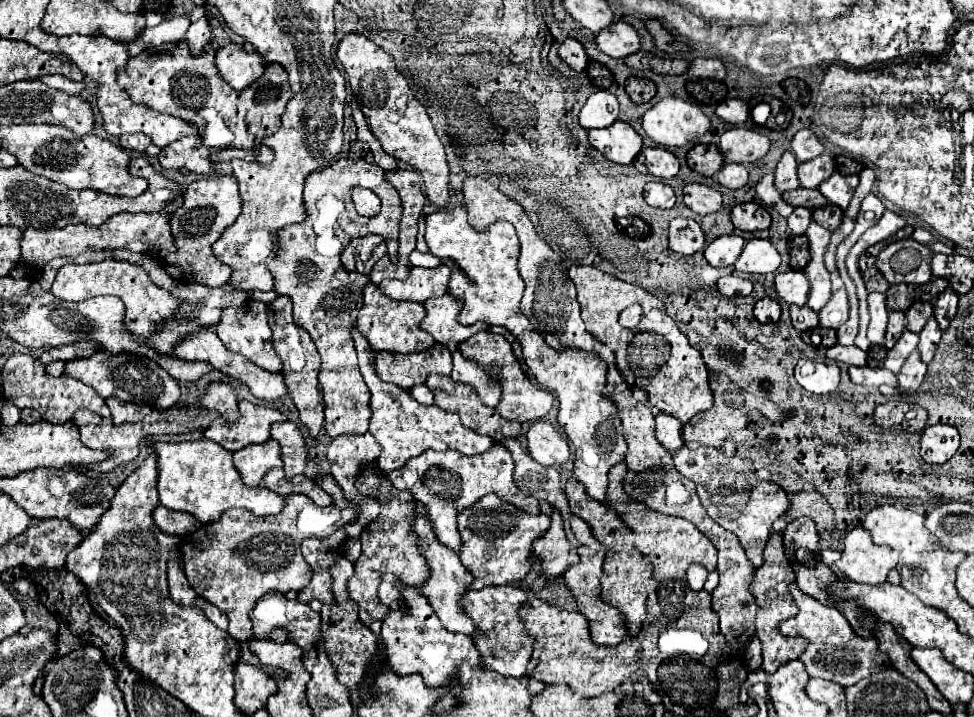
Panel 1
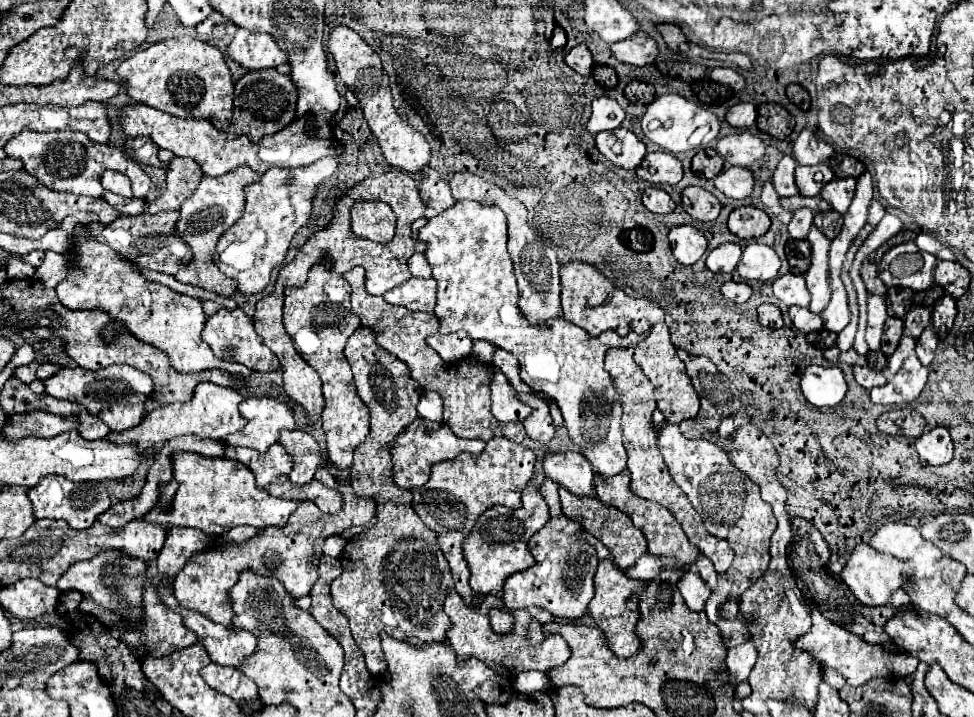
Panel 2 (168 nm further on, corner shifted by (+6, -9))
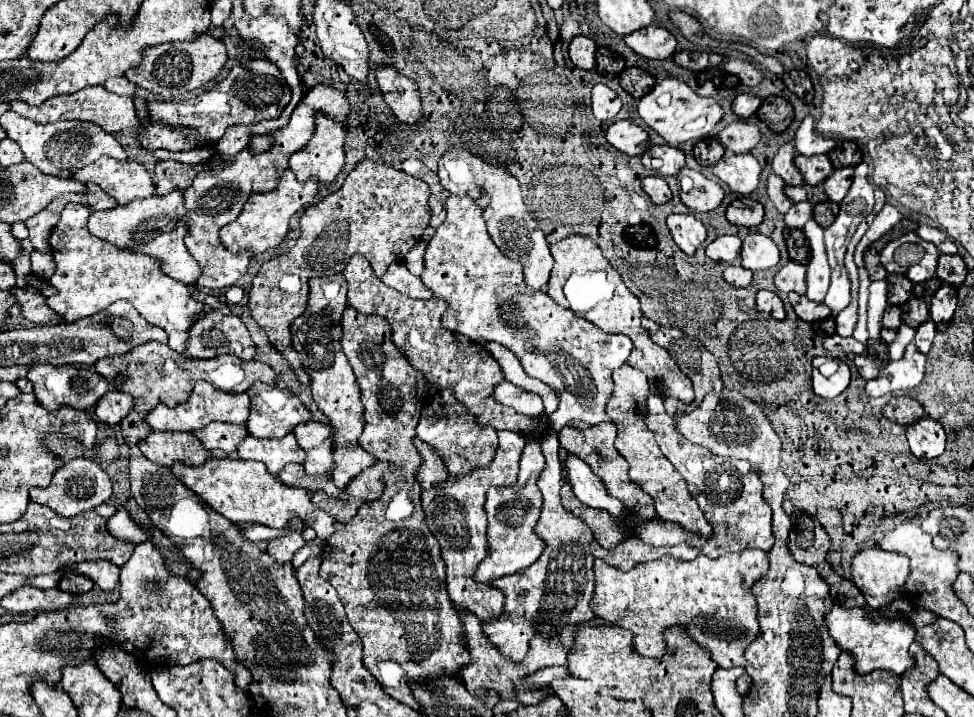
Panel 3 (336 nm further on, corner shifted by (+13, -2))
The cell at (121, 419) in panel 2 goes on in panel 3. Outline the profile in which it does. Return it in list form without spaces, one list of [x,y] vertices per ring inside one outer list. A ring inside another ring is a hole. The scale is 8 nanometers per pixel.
[[[109,391],[95,405],[95,415],[107,425],[119,423],[133,409],[133,397],[119,391]]]

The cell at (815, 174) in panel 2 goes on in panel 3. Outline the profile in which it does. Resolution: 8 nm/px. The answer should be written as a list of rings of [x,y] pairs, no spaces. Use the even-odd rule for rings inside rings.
[[[797,155],[795,165],[803,173],[805,183],[809,183],[809,185],[821,185],[829,177],[829,173],[833,171],[833,165],[831,165],[827,155],[821,155],[821,157],[801,157],[801,155]]]

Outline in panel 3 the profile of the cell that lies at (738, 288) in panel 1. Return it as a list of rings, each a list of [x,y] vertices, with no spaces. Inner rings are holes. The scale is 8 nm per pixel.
[[[729,265],[723,273],[725,281],[735,285],[735,287],[747,287],[751,283],[751,277],[753,277],[753,271],[741,267],[741,265]]]

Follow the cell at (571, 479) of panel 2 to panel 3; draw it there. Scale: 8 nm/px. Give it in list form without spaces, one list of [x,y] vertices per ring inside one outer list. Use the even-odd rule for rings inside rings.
[[[569,455],[565,463],[567,463],[567,473],[569,473],[569,483],[573,487],[573,493],[583,505],[593,509],[603,509],[611,517],[623,517],[627,513],[621,501],[609,497],[603,481],[589,469],[589,465],[585,465],[585,461]]]

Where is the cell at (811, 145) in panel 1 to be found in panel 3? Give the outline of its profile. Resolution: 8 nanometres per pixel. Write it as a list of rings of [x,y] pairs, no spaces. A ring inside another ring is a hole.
[[[809,115],[803,119],[795,133],[795,149],[801,155],[819,155],[829,153],[837,145],[837,139],[825,137],[815,131],[815,119]]]

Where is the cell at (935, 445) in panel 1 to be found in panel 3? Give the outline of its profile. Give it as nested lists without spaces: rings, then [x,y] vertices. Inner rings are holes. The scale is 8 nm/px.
[[[921,417],[907,427],[907,441],[911,453],[919,459],[933,459],[945,451],[945,431],[935,419]]]

